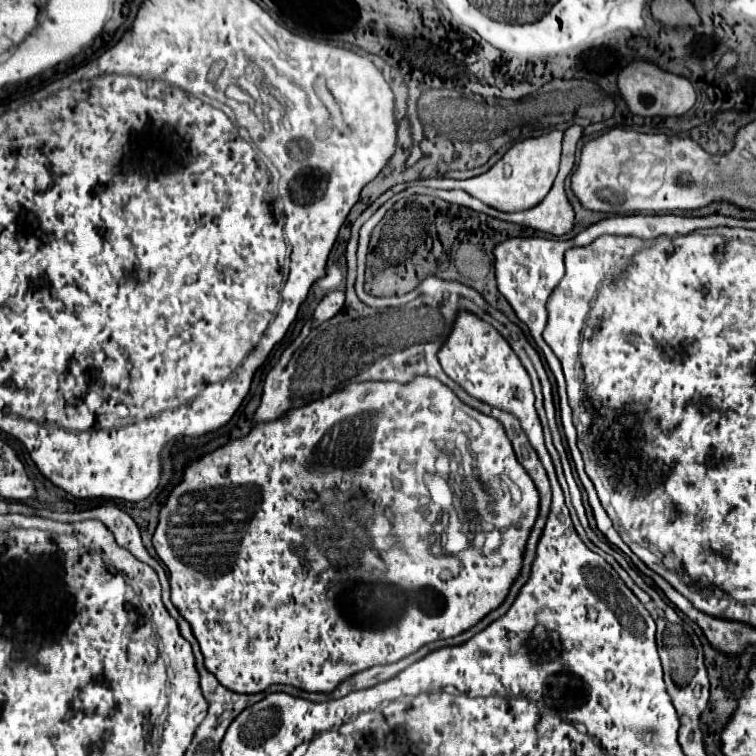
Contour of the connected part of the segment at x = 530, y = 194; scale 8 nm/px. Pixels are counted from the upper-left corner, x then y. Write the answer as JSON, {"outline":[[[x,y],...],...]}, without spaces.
{"outline":[[[549,131],[541,137],[525,139],[515,143],[487,173],[459,181],[459,179],[427,179],[423,185],[437,189],[463,189],[469,195],[485,201],[497,211],[523,211],[537,205],[553,185],[553,179],[559,171],[559,155],[561,155],[561,137],[563,131]]]}

